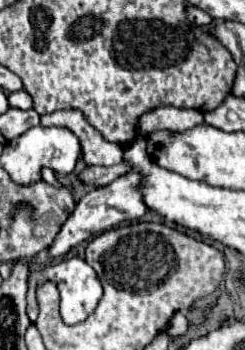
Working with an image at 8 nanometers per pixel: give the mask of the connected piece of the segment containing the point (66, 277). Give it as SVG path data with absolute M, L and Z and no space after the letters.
M68 258L68 260L62 260L54 266L46 266L42 270L32 270L30 272L30 278L28 278L28 294L26 294L26 302L28 302L28 318L30 322L36 322L38 318L38 304L36 304L36 288L40 282L44 280L52 280L58 284L58 290L60 290L60 314L62 314L62 320L66 324L78 324L82 320L86 320L94 308L98 306L104 290L102 290L102 284L100 284L100 278L96 274L96 270L84 260L84 258Z

